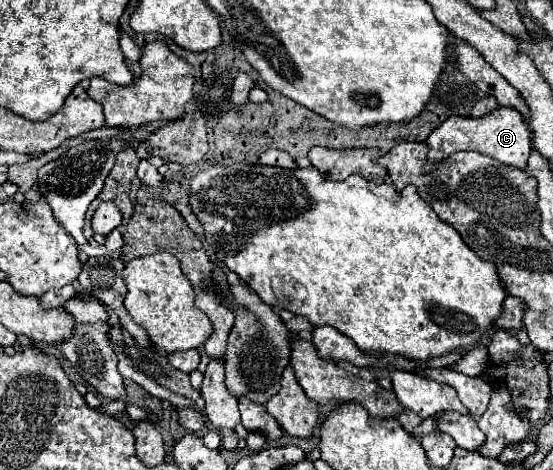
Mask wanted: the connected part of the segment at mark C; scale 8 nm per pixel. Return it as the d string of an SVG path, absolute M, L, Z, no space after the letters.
M500 107L494 113L478 117L478 119L454 115L446 119L442 125L438 125L424 143L428 145L426 161L432 161L432 163L442 161L456 151L478 151L492 159L498 159L504 165L514 165L518 169L524 169L532 151L530 129L524 123L522 115L510 107Z

